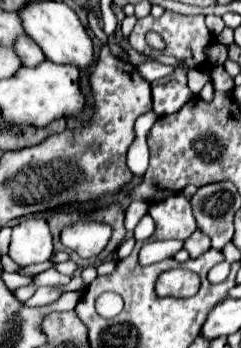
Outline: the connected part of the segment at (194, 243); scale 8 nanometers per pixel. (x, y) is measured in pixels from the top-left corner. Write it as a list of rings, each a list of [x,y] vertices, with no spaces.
[[[196,230],[196,232],[186,240],[184,248],[188,250],[190,258],[198,258],[198,256],[202,256],[206,250],[210,250],[210,240],[208,240],[208,236],[204,236],[200,230]]]

